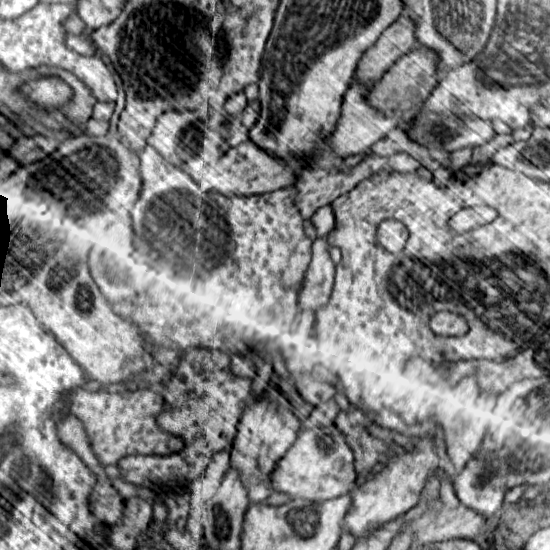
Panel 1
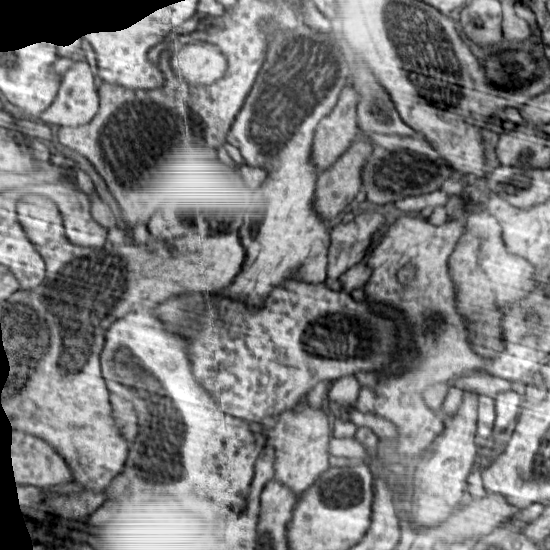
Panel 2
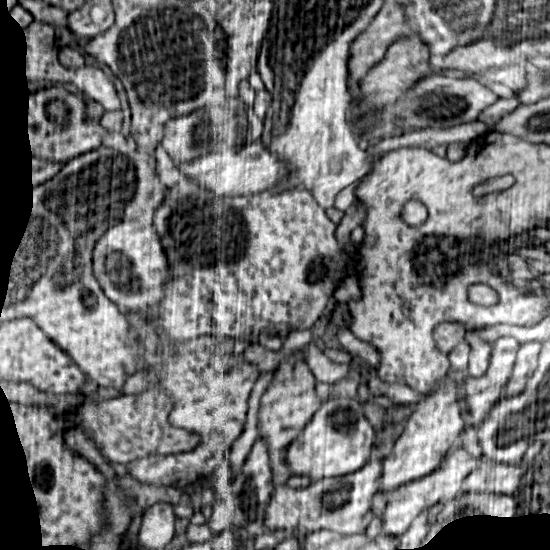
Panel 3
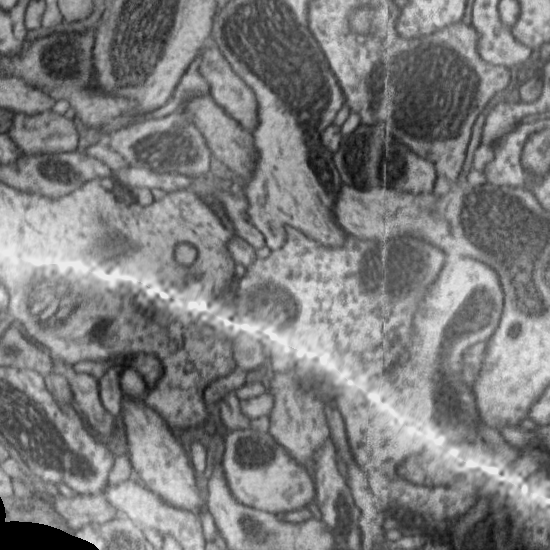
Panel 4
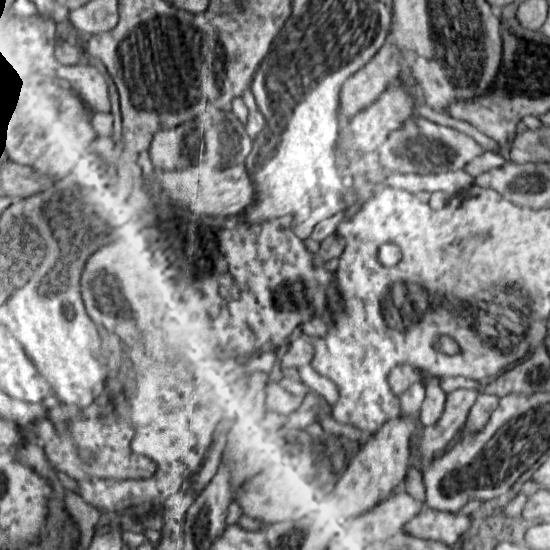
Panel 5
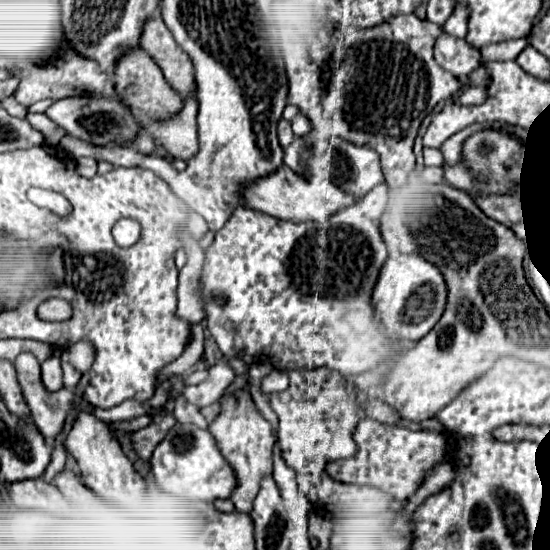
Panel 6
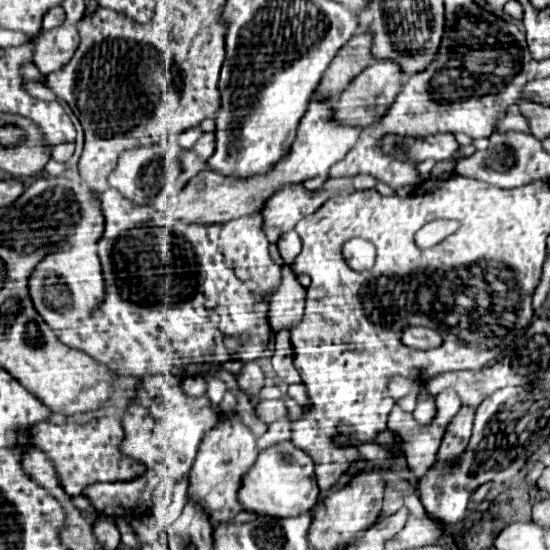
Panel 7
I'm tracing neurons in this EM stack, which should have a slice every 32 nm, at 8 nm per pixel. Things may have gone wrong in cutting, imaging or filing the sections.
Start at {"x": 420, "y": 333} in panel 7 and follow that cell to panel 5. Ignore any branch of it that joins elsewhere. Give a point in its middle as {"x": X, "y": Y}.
{"x": 446, "y": 345}

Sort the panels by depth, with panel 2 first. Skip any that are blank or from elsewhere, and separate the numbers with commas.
2, 4, 5, 3, 6, 1, 7

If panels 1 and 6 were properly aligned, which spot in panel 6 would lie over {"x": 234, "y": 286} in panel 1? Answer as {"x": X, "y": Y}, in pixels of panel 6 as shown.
{"x": 274, "y": 307}

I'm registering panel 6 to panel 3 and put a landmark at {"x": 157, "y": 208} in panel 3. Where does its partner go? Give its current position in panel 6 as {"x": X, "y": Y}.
{"x": 382, "y": 241}

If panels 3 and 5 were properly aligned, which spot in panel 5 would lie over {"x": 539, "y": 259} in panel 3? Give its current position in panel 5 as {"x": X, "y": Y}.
{"x": 506, "y": 318}

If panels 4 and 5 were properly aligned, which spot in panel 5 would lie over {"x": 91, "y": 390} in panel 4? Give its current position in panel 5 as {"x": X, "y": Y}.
{"x": 453, "y": 404}

